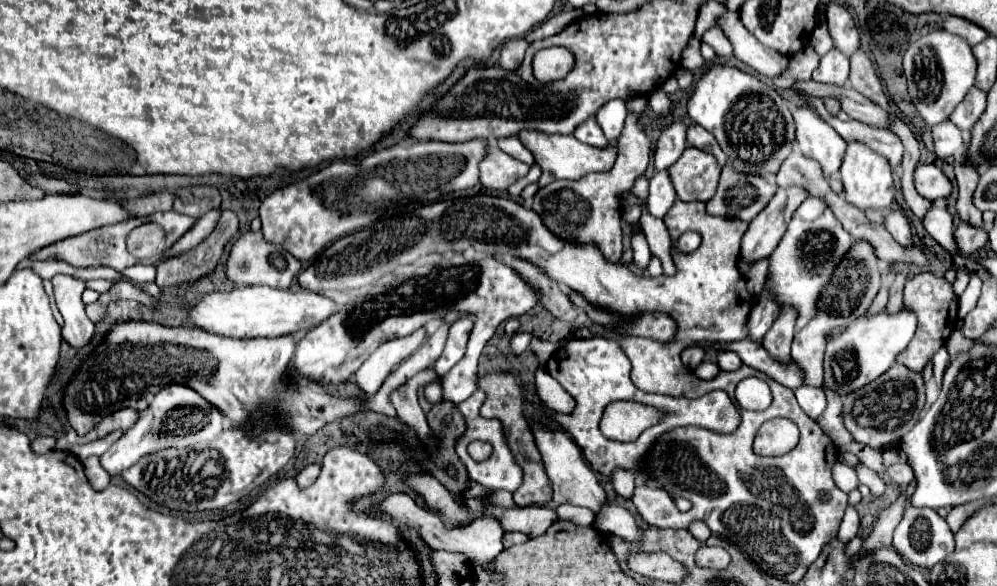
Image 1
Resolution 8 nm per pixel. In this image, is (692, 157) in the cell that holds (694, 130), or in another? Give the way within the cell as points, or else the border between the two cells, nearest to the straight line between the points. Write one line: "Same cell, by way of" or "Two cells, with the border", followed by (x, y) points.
Two cells, with the border (688, 146), (694, 146), (699, 148), (699, 150), (713, 154), (716, 161), (722, 167)

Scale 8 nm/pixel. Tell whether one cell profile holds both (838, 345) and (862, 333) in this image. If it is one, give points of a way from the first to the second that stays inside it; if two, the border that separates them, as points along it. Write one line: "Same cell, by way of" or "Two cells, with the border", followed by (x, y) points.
Same cell, by way of (850, 336)

